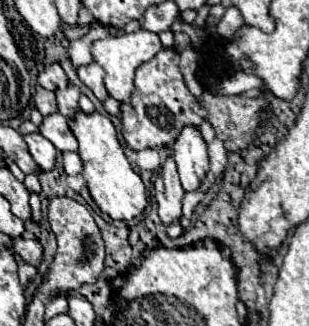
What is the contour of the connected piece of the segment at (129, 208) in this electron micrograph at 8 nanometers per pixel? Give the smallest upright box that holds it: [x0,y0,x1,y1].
[71,112,147,220]

